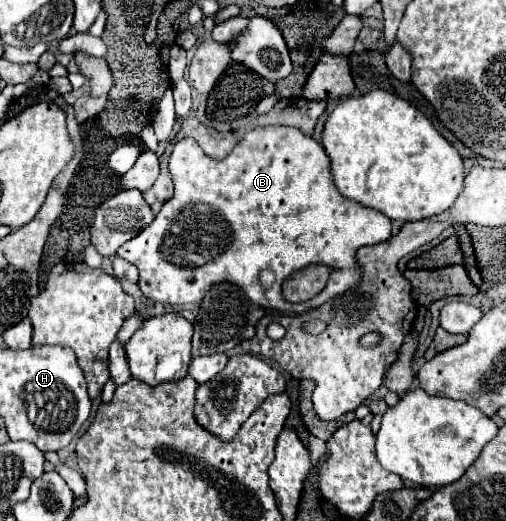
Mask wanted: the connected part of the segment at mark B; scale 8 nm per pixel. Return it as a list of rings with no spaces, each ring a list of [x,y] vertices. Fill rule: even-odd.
[[[257,126],[247,132],[223,160],[209,158],[193,138],[181,138],[171,152],[169,172],[175,184],[173,196],[139,236],[117,250],[117,256],[139,268],[139,288],[155,302],[199,304],[215,284],[231,282],[239,286],[257,306],[275,308],[287,314],[301,314],[353,288],[359,282],[359,266],[355,262],[357,248],[385,242],[391,236],[391,220],[385,214],[365,208],[335,190],[329,172],[329,158],[323,146],[297,128]],[[309,264],[327,264],[335,268],[325,290],[303,304],[285,302],[281,296],[283,280],[291,272]],[[265,270],[270,270],[275,276],[273,286],[267,290],[260,281],[260,275]]]

